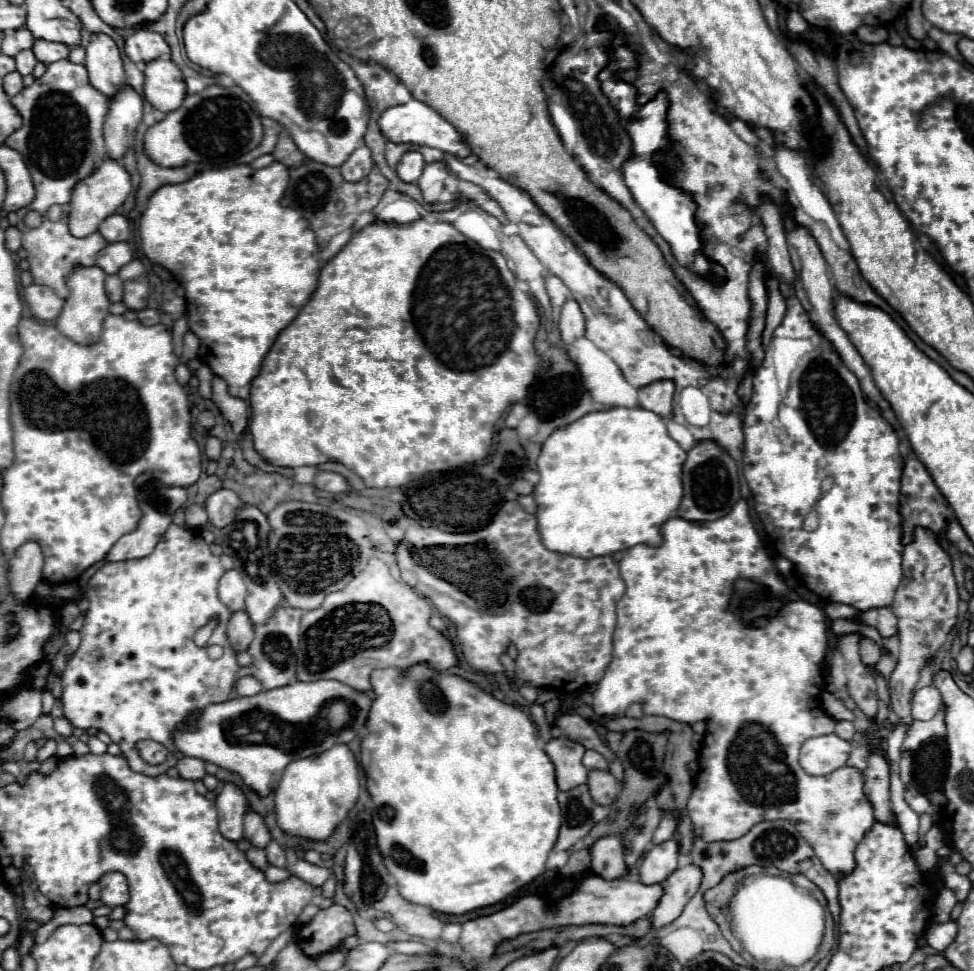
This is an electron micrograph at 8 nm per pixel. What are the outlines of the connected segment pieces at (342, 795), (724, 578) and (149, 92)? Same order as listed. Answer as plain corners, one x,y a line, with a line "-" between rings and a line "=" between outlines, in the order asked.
347,744
287,764
283,778
275,790
277,824
293,836
325,840
343,822
359,796
359,770
355,754
=
739,500
731,508
731,512
719,520
709,522
689,521
683,518
667,520
663,524
663,544
657,548
639,544
639,546
625,550
625,556
619,562
619,574
621,574
627,590
625,590
623,598
617,602
617,628
613,634
613,660
607,666
605,676
601,678
601,682
597,684
597,688
593,692
593,710
599,716
605,716
605,714
623,716
625,710
633,702
639,702
643,706
645,714
667,716
667,718
673,718
677,722
687,722
687,724
695,724
695,714
707,714
711,718
711,722
707,724
707,734
715,738
715,744
709,746
709,750
699,752
699,774
695,778
693,792
687,800
687,814
693,822
697,838
701,838
705,842
727,842
727,840
741,838
755,824
759,824
763,820
789,820
803,834
803,838
813,846
817,858
821,860
821,864
825,866
825,870
829,874
833,874
835,878
843,878
843,876
851,874
857,866
855,848
865,838
867,830
873,826
871,802
867,802
867,796
863,794
863,776
859,774
857,768
845,765
835,772
831,772
829,780
827,780
827,776
811,776
799,766
799,750
801,750
803,742
811,736
823,736
823,734
831,734
835,730
835,720
825,714
825,710
821,708
821,704
817,700
817,696
823,690
821,664
825,660
825,650
827,650
825,612
821,608
817,608
815,604
809,604
805,600
787,602
787,610
783,610
783,614
779,614
779,618
775,618
775,622
755,622
753,628
743,626
743,622
739,622
739,618
735,618
731,612
727,612
727,594
731,592
731,586
737,578
755,578
755,580
763,582
765,586
771,586
771,590
775,590
775,594
787,594
787,586
783,584
781,576
777,574
773,560
765,554
761,538
753,528
753,522
751,522
749,510
747,510
747,502
=
157,58
145,70
145,100
161,110
173,112
187,96
187,86
181,70
167,58

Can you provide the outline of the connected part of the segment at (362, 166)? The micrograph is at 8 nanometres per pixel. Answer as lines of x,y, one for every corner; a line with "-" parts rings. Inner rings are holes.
359,146
343,164
341,164
341,176
347,182
359,182
363,180
373,168
373,158
371,158
371,150
367,146

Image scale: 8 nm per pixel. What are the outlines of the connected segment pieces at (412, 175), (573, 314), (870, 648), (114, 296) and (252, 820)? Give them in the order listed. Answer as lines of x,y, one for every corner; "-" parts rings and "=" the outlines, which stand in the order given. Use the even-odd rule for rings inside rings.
409,150
401,156
401,160
397,164
397,174
403,182
417,182
419,174
423,172
423,166
425,166
425,160
423,160
421,152
=
569,298
563,304
559,330
561,330
561,340
563,340
565,346
571,344
571,342
575,342
575,338
579,338
585,332
585,316
583,316
577,300
=
861,638
859,652
861,652
861,656
865,656
865,666
875,666
881,656
881,648
869,638
=
117,274
107,276
105,290
107,290
107,296
109,296
111,302
121,302
121,298
123,298
123,282
119,280
=
247,810
245,812
245,820
243,820
243,826
245,826
245,838
257,846
257,848
265,848
269,842
271,842
271,834
269,834
269,828
263,820
261,814
253,812
253,810

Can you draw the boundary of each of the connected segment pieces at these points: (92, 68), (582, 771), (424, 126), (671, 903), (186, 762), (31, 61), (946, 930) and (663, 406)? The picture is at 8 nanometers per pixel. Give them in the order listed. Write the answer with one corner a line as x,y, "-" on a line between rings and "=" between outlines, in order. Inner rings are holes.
103,32
91,34
85,68
89,72
91,84
105,96
115,94
115,90
125,82
125,70
119,48
115,40
=
563,736
551,738
545,744
545,752
551,758
551,762
555,764
559,790
571,790
571,788
587,782
589,770
581,764
581,758
585,754
583,744
563,738
=
411,100
407,104
389,108
381,114
379,126
385,134
385,138
393,140
393,142
407,142
407,144
419,144
419,146
431,146
431,148
439,148
443,152
449,152
453,156
459,158
467,158
471,156
471,148
469,144
461,138
461,134
445,120
441,118
433,108
429,108
427,104
419,102
419,100
=
687,864
685,868
679,868
675,870
665,882
665,894
663,898
659,900
659,906
653,910
651,914
651,920
653,920
653,926
661,928
669,922
673,922
681,912
683,912
683,906
695,896
695,892
699,890
699,884
701,884
701,878
703,878
703,872
699,866
695,864
=
187,756
177,762
177,770
179,770
179,776
185,780
201,780
207,774
203,760
187,758
=
21,50
17,56
15,56
15,62
17,62
17,72
27,76
33,72
35,64
37,64
37,58
33,54
33,50
=
931,922
927,926
927,932
925,932
925,940
929,946
933,946
937,952
945,952
947,946
955,940
955,934
957,934
957,924
955,922
=
657,380
643,388
639,388
639,406
651,410
663,418
671,418
671,402
673,402
675,384
671,380

